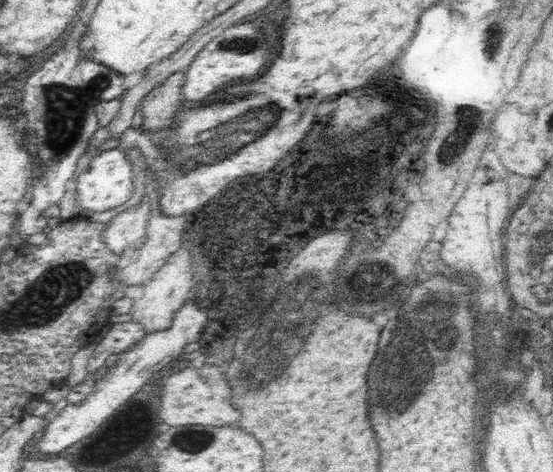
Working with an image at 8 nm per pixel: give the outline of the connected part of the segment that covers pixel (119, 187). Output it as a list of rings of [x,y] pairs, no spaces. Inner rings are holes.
[[[113,148],[103,151],[88,163],[88,169],[80,173],[71,187],[77,193],[75,204],[81,207],[85,214],[95,211],[114,209],[132,197],[134,191],[133,164],[130,157],[124,154],[124,148]]]

